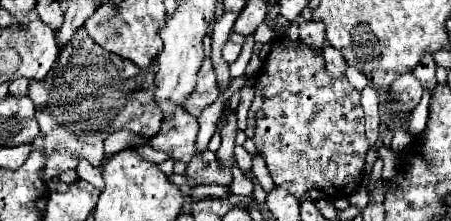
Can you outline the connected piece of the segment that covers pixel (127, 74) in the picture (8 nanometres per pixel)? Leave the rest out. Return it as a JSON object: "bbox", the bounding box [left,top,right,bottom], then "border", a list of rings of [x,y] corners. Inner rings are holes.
{"bbox":[29,28,163,182],"border":[[[81,28],[73,42],[61,50],[57,66],[47,80],[29,84],[29,98],[35,104],[35,118],[41,128],[33,148],[43,150],[47,156],[41,170],[43,182],[49,182],[59,172],[77,168],[83,158],[95,168],[101,166],[103,142],[117,130],[127,128],[141,138],[153,138],[163,120],[153,96],[155,74],[155,66],[143,70],[129,60],[109,54]]]}

